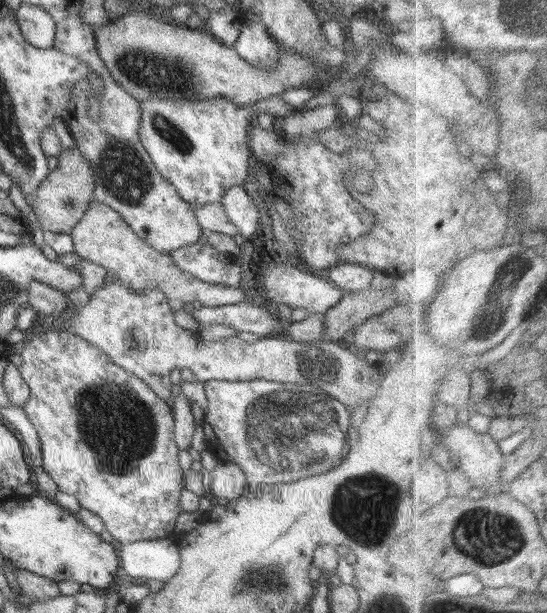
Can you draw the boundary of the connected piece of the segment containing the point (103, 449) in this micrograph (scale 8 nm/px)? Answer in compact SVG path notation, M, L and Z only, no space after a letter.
M42 330L35 336L28 337L21 353L22 364L19 367L22 378L30 387L29 399L22 406L25 416L36 428L42 453L42 468L53 478L60 491L72 494L81 507L88 509L102 518L105 530L113 536L116 544L136 542L138 540L154 540L170 535L182 512L180 493L184 489L184 470L180 466L178 448L174 442L174 424L171 405L166 404L148 385L126 369L114 364L114 361L96 345L90 344L82 337L67 330Z

